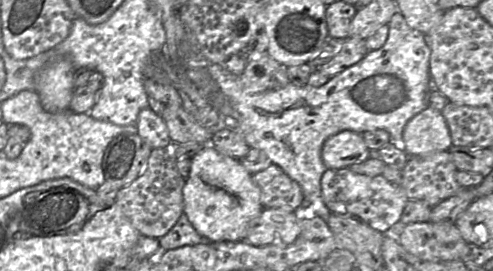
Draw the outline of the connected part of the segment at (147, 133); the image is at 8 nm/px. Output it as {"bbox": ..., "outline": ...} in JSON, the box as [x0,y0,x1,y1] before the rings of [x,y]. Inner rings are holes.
{"bbox":[136,107,173,149],"outline":[[[150,107],[140,111],[136,121],[136,128],[138,135],[152,149],[166,148],[173,143],[169,137],[164,119],[151,110]]]}

